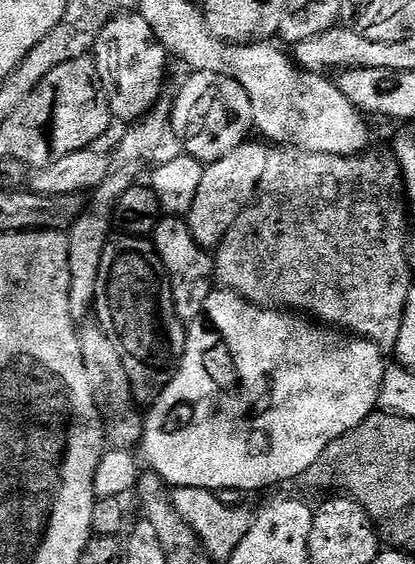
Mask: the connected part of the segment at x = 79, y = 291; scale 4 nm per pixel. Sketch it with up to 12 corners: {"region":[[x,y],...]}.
{"region":[[161,97],[127,127],[106,178],[67,229],[70,314],[96,303],[112,211],[168,135]]}

